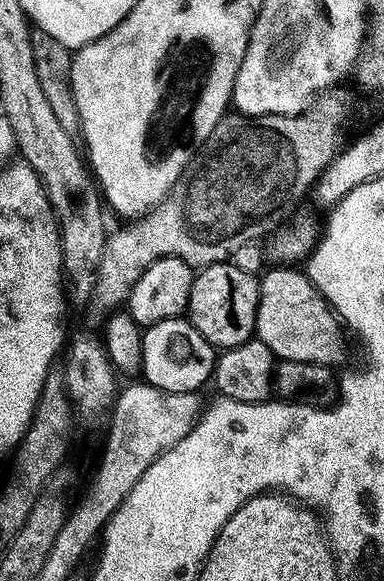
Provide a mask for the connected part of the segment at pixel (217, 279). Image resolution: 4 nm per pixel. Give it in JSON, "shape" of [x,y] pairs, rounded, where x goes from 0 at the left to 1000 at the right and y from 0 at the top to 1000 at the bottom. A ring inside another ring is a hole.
{"shape":[[[583,449],[526,461],[510,472],[482,537],[484,547],[563,601],[615,597],[664,575],[664,547],[674,523],[674,480],[648,468]]]}

